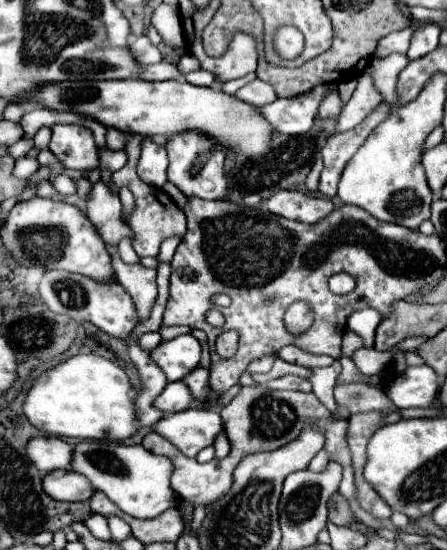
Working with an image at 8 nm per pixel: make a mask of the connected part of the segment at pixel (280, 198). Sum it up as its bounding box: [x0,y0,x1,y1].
[265,191,337,223]

